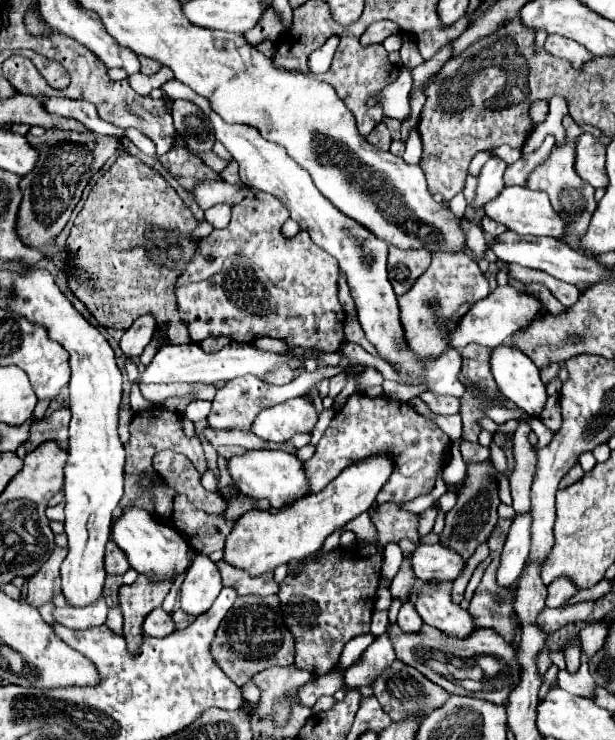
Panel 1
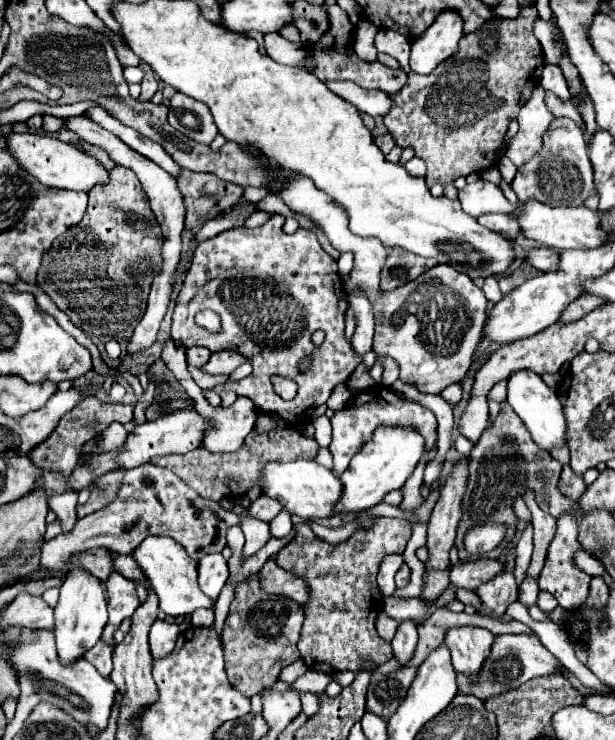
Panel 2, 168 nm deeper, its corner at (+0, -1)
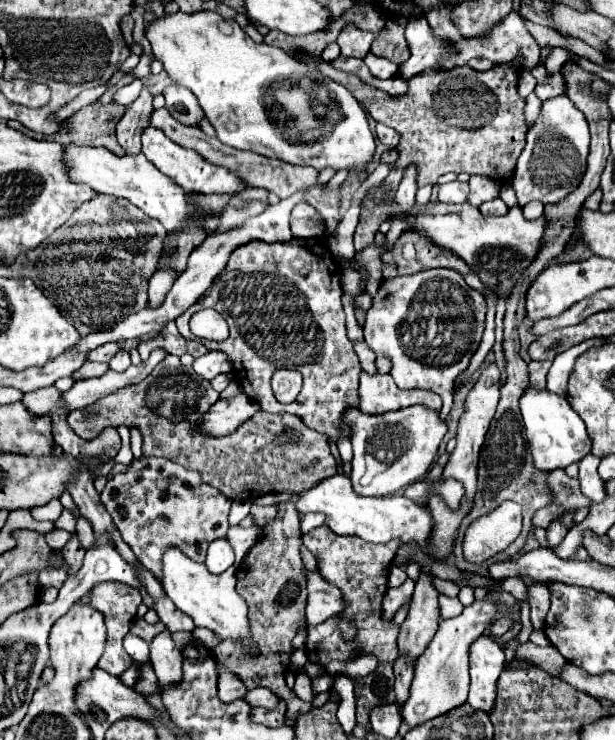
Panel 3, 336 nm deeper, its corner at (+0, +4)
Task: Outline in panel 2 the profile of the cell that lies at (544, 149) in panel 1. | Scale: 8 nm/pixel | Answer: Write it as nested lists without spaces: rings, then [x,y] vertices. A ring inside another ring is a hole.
[[[536,87],[532,99],[520,109],[520,131],[508,145],[506,155],[516,167],[522,167],[528,159],[532,159],[532,155],[536,155],[536,151],[540,151],[542,137],[548,131],[552,119],[554,115],[546,105],[546,91],[542,87]]]

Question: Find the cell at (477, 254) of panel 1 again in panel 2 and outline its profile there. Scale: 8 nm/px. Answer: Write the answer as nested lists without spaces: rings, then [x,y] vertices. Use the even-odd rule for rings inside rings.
[[[494,275],[486,277],[482,291],[486,293],[486,299],[488,299],[490,303],[498,303],[498,299],[502,297],[502,291],[500,291],[500,287],[498,287],[498,279],[496,279]]]

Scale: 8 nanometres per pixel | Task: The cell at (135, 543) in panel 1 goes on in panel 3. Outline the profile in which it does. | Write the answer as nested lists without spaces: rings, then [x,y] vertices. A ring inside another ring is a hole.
[[[168,548],[164,552],[162,564],[164,564],[162,568],[164,592],[184,614],[192,618],[196,626],[204,626],[212,630],[222,640],[240,642],[244,652],[250,654],[252,658],[260,654],[260,648],[256,646],[256,642],[252,642],[250,624],[248,624],[248,606],[242,600],[242,596],[236,592],[236,568],[234,566],[222,574],[210,574],[204,564],[198,564],[190,560],[188,556],[180,554],[178,548]]]

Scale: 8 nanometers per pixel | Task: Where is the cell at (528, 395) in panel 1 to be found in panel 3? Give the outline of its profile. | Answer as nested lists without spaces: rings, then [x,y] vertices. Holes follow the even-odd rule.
[[[528,388],[520,398],[520,410],[526,424],[526,436],[532,450],[532,460],[538,470],[552,472],[558,468],[566,468],[570,464],[578,464],[592,450],[592,440],[586,432],[584,420],[572,410],[566,398],[556,396],[548,390]]]

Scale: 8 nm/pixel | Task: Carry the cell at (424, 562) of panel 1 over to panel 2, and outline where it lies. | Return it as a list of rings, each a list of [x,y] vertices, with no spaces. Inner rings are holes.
[[[474,559],[474,561],[456,561],[452,563],[450,571],[450,585],[456,589],[478,589],[482,583],[490,581],[496,573],[502,571],[502,563],[496,559]]]

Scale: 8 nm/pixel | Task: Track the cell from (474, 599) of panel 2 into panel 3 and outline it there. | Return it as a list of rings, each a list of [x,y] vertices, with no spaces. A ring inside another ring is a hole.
[[[432,578],[432,584],[434,588],[440,592],[440,594],[446,594],[446,596],[458,596],[458,586],[450,580],[442,580],[442,578]]]

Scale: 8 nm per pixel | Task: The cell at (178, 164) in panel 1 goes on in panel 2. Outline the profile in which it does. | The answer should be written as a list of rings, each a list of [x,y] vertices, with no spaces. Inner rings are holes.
[[[184,171],[176,179],[186,207],[186,227],[200,227],[214,219],[218,213],[228,211],[238,197],[242,197],[242,187],[222,181],[212,173]]]

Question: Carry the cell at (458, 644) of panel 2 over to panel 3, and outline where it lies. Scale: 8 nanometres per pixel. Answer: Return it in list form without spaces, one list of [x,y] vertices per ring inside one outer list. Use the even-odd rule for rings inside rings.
[[[480,636],[470,648],[470,696],[468,704],[486,714],[496,702],[496,682],[504,670],[504,652],[490,636]]]

